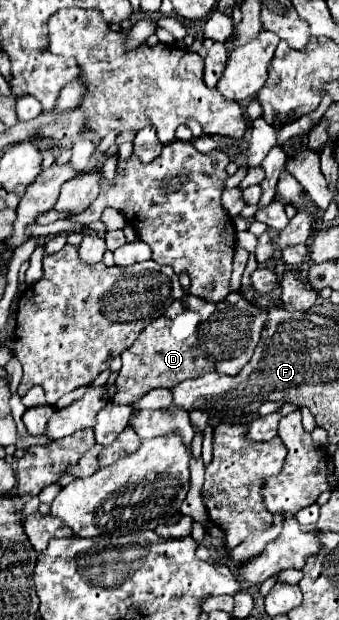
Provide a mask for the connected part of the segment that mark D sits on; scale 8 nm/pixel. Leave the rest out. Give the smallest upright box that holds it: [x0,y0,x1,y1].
[113,295,267,403]

